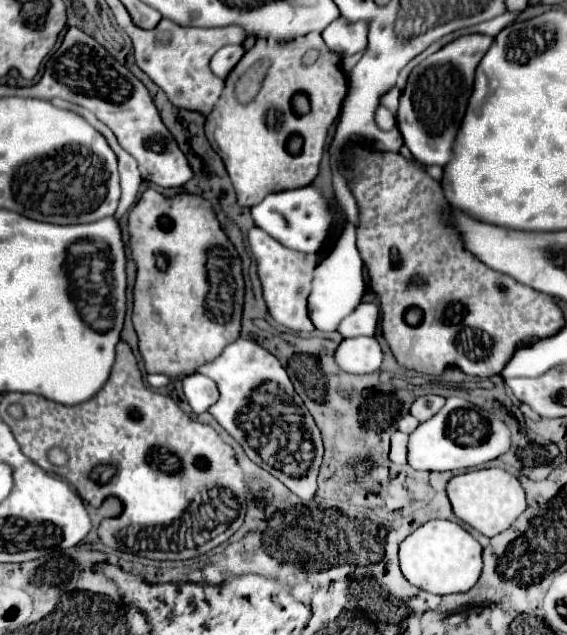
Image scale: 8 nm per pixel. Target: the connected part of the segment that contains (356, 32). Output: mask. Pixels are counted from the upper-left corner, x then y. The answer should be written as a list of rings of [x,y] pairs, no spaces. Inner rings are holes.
[[[340,16],[322,32],[322,38],[332,52],[350,56],[368,46],[368,42],[366,42],[368,40],[368,24],[366,22],[350,24]]]

